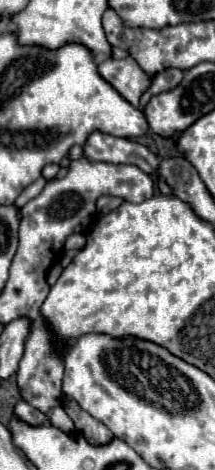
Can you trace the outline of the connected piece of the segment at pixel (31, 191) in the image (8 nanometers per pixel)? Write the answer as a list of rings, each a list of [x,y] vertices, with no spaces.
[[[44,177],[36,179],[32,185],[28,185],[28,187],[20,193],[20,197],[16,199],[16,205],[18,205],[18,207],[22,207],[22,205],[26,205],[30,199],[38,197],[38,193],[44,189],[44,185],[46,185],[46,179],[44,179]]]

